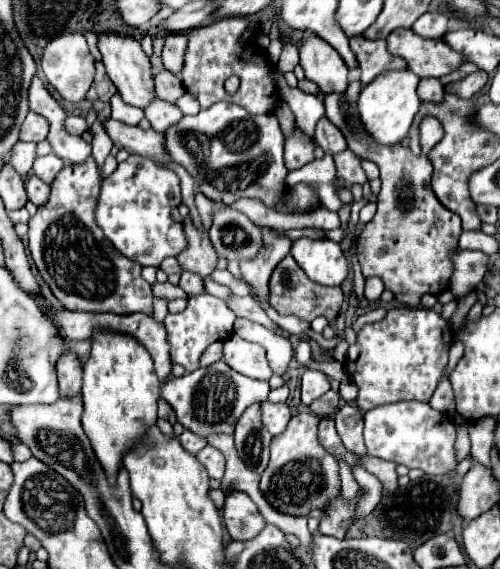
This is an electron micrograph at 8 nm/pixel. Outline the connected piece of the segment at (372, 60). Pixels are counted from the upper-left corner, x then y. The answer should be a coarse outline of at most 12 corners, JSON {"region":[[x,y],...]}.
{"region":[[350,38],[362,82],[376,74],[406,68],[406,62],[386,50],[384,40]]}

